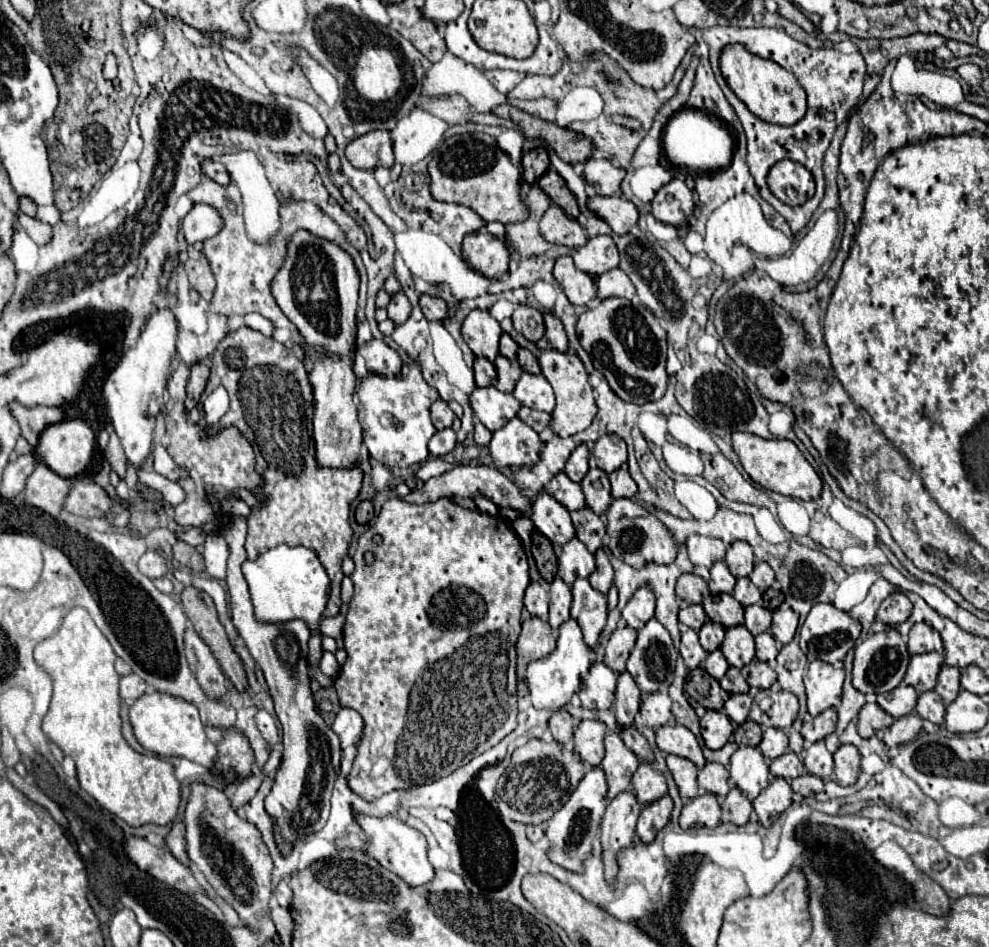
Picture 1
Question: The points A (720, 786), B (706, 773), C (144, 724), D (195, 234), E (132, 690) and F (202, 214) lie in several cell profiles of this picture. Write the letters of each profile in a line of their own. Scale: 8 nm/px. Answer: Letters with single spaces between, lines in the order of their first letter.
A B
C
D F
E

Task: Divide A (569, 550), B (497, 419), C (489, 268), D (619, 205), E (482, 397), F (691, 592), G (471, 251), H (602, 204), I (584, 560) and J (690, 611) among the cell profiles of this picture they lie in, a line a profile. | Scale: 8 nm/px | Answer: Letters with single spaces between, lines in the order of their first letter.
A I
B E
C G
D H
F
J

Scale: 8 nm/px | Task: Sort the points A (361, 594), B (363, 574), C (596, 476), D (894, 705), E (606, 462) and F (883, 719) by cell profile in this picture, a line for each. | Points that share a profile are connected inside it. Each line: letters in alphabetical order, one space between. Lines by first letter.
A B
C
D
E
F

